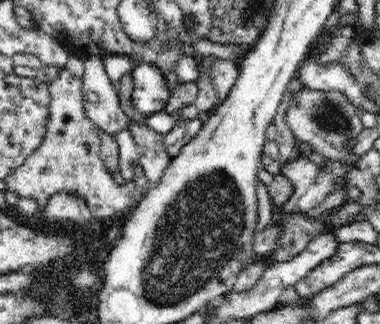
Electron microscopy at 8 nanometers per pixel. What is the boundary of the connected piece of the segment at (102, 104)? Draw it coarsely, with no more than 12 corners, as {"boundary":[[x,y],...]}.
{"boundary":[[103,56],[83,58],[86,115],[111,134],[128,128]]}

